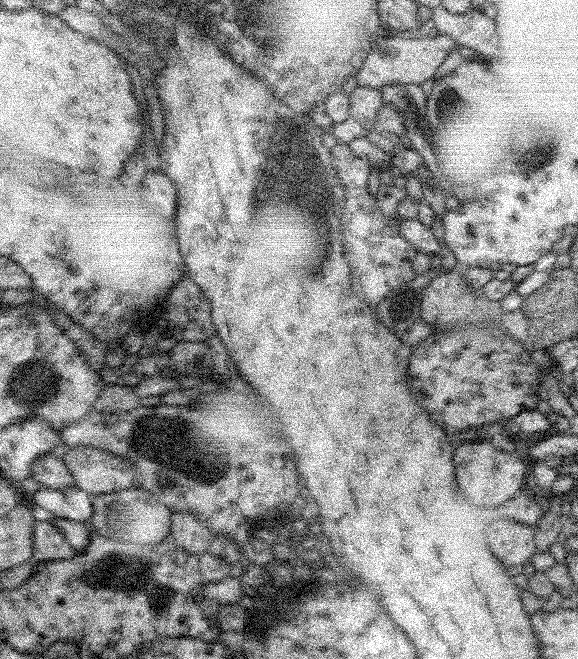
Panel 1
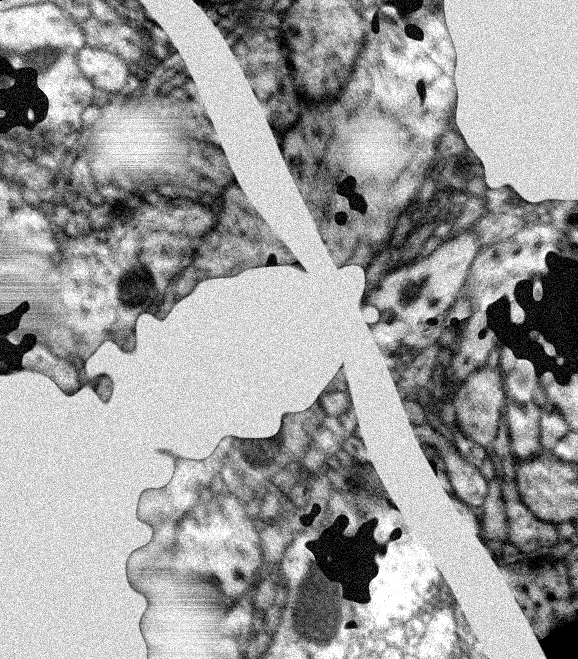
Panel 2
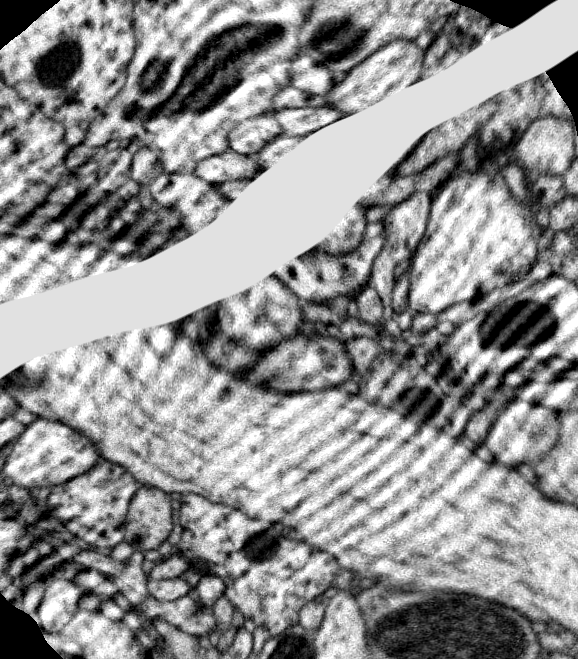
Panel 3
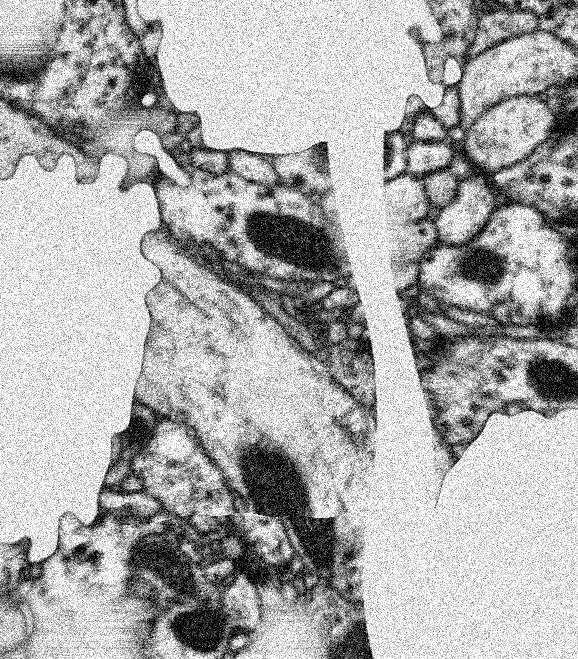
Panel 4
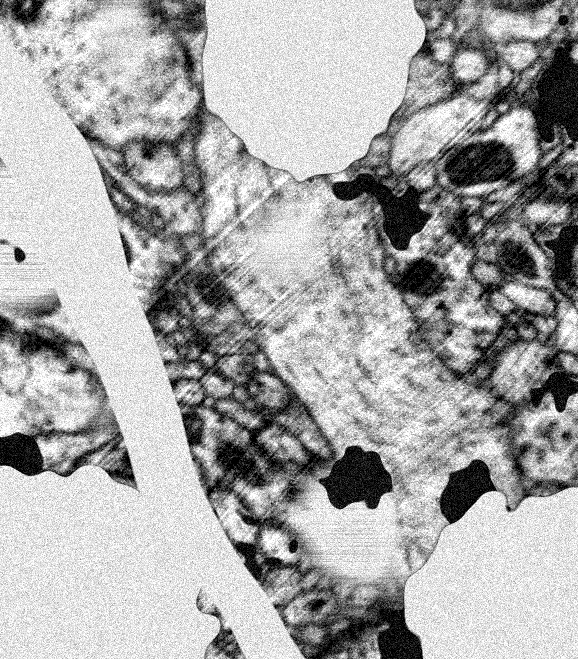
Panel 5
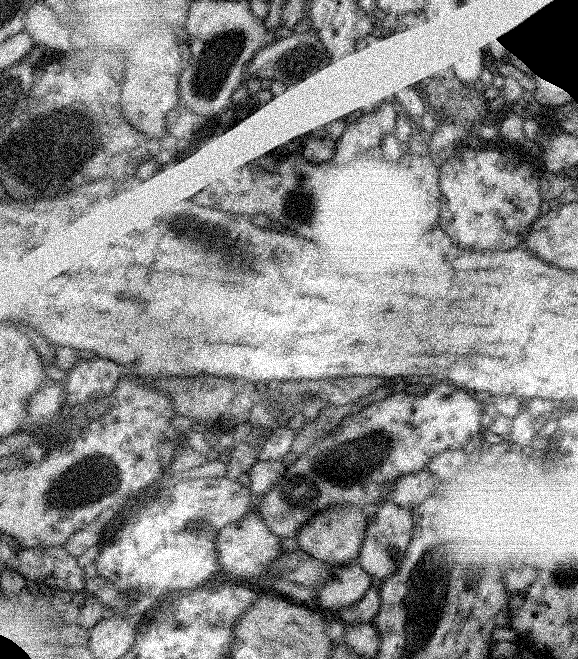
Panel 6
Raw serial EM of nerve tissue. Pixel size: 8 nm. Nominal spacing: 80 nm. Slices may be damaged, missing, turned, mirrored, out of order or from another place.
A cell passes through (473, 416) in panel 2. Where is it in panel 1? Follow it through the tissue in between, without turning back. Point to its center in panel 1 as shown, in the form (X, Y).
(96, 473)

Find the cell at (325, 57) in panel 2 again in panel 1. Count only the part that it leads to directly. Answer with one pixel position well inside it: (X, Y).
(486, 475)

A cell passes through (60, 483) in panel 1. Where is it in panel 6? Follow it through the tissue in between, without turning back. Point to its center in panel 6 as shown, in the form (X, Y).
(306, 569)

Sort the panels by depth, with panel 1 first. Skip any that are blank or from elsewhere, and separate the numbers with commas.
1, 4, 6, 5, 3, 2

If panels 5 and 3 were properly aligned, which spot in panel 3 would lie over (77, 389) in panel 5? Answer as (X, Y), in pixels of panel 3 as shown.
(424, 295)

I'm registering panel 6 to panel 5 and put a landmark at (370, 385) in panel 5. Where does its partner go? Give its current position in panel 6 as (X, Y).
(362, 316)

